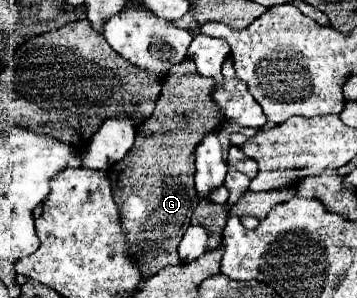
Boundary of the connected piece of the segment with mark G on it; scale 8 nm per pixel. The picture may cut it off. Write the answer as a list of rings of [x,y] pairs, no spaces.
[[[187,57],[173,65],[165,77],[161,97],[157,99],[151,117],[137,127],[133,149],[107,171],[113,185],[113,199],[121,215],[129,257],[135,259],[145,277],[157,275],[167,265],[181,263],[177,245],[185,235],[199,201],[193,181],[193,149],[205,133],[217,131],[223,123],[221,111],[209,95],[211,89],[213,79],[201,77],[193,61]]]

